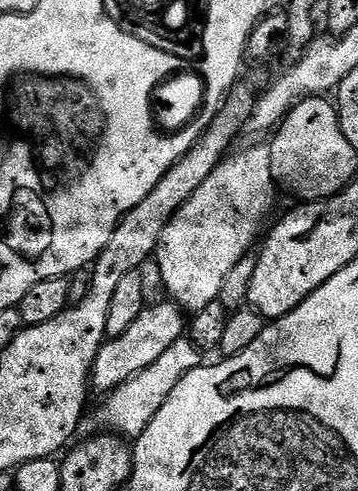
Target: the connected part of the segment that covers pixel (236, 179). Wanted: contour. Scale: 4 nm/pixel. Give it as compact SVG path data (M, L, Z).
M253 145L242 153L236 153L226 156L220 167L203 183L203 187L199 187L199 191L195 191L195 195L191 195L191 199L183 203L183 207L173 216L171 223L167 223L157 244L155 260L159 263L159 271L163 271L166 294L189 315L197 313L203 307L207 307L207 303L220 298L223 279L227 279L231 267L235 267L239 259L250 256L252 249L249 248L253 244L258 244L257 232L273 209L275 184L269 145Z

